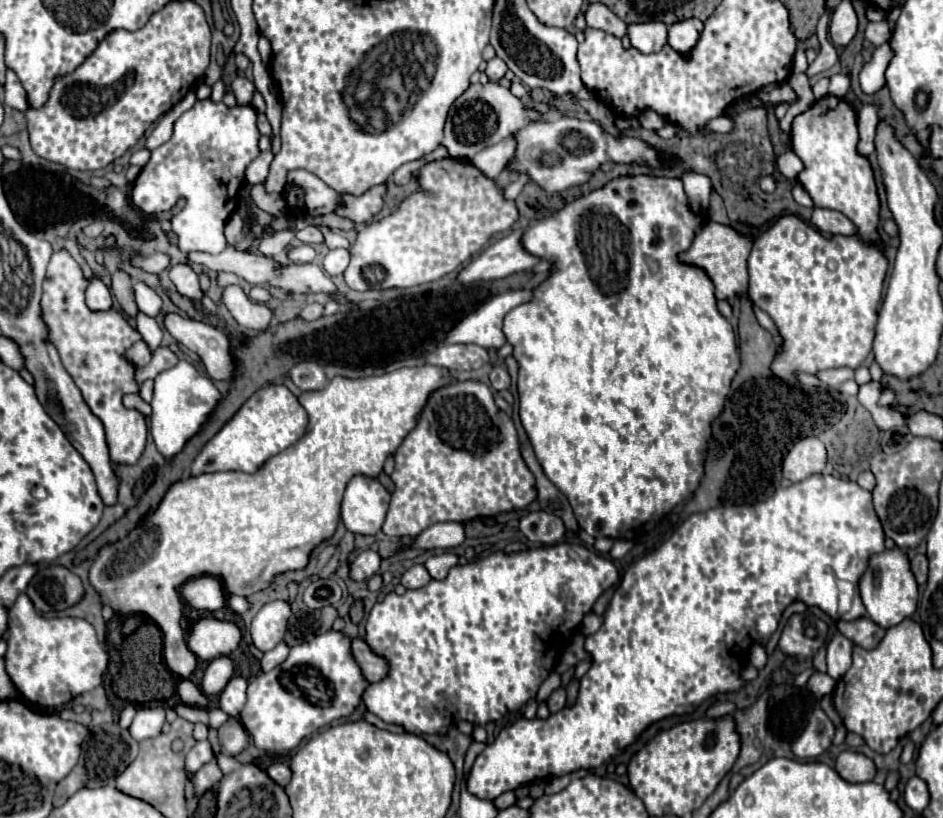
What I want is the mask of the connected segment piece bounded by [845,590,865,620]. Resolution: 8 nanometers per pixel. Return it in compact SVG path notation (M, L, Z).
M855 590L855 596L853 596L853 606L851 606L851 610L845 614L845 620L855 620L855 618L861 618L863 614L865 614L865 606L863 606L863 602L861 602L859 592Z

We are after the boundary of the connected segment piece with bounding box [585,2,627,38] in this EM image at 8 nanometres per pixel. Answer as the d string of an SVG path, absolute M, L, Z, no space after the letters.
M601 2L587 4L585 20L587 20L587 26L601 28L601 30L613 34L613 36L623 38L627 34L627 24L617 14L613 14L607 6L603 6Z

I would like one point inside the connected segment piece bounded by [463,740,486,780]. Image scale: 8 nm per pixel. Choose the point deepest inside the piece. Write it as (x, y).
(476, 748)

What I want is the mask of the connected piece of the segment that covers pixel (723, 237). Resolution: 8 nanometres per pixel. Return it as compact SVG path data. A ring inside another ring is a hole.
M709 220L697 232L689 250L681 254L681 260L687 264L695 264L709 274L709 278L715 284L715 296L719 300L727 300L733 296L751 300L749 298L749 272L747 272L747 256L751 252L751 246L753 246L753 236L741 234L731 226L723 226Z

